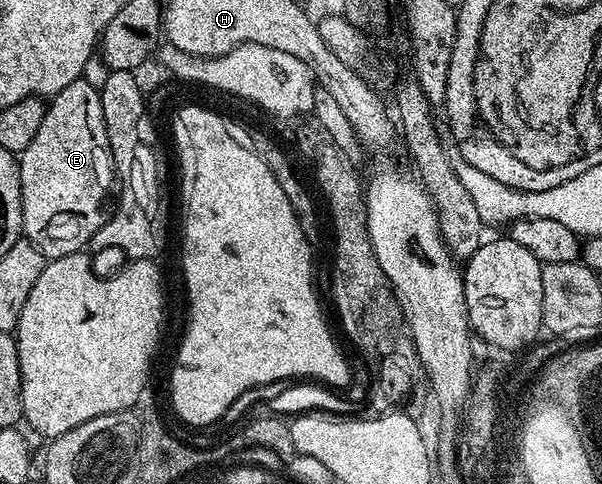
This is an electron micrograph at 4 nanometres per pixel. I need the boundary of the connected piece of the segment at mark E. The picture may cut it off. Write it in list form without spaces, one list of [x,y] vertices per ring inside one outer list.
[[[82,77],[71,81],[67,89],[63,89],[58,95],[52,96],[48,100],[43,125],[39,125],[39,133],[35,133],[35,138],[31,140],[31,145],[27,145],[25,151],[20,152],[19,162],[21,164],[21,204],[23,205],[23,225],[21,230],[24,238],[32,241],[35,249],[45,255],[46,260],[67,257],[71,253],[82,250],[90,242],[93,234],[106,223],[107,210],[105,206],[109,203],[109,194],[114,194],[113,179],[115,183],[115,168],[113,166],[113,154],[109,148],[109,138],[107,137],[107,125],[103,125],[103,105],[101,104],[101,92],[98,88],[90,85],[89,80]]]

